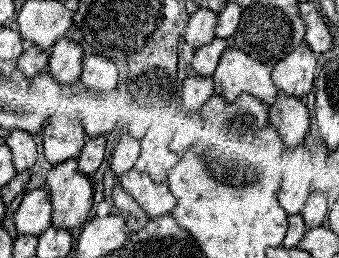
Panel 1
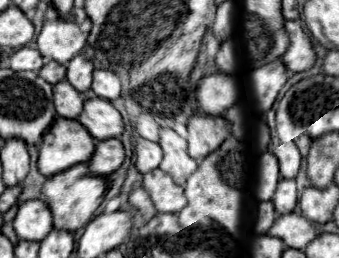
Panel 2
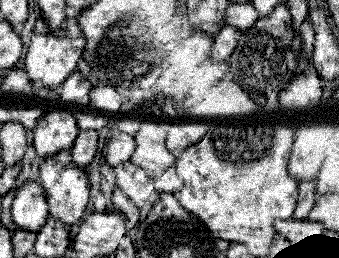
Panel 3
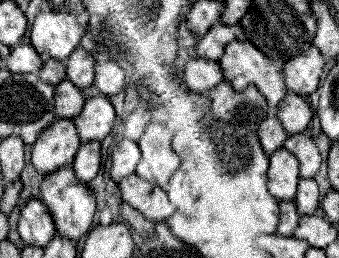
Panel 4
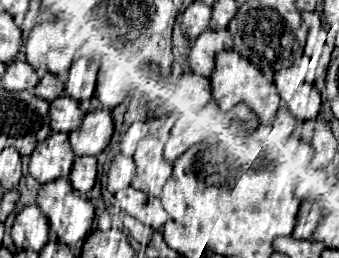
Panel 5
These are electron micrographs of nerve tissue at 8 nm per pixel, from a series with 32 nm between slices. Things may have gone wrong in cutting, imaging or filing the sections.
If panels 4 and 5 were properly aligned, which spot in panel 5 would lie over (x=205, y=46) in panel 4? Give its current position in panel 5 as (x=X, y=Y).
(x=196, y=57)

